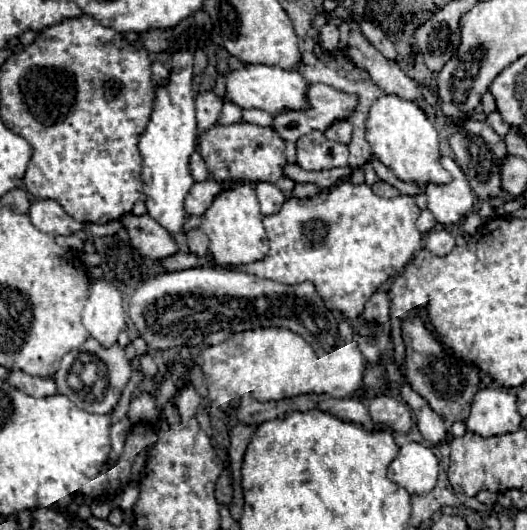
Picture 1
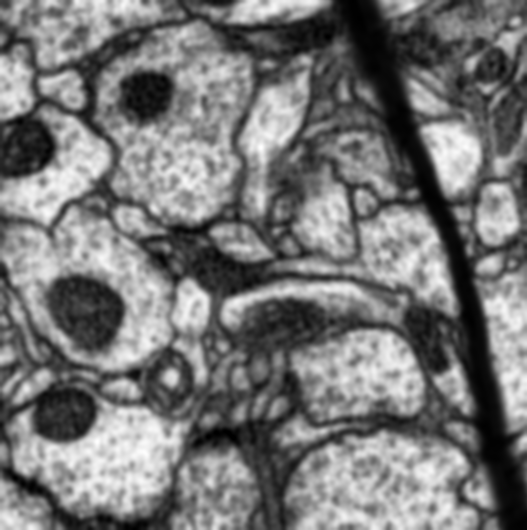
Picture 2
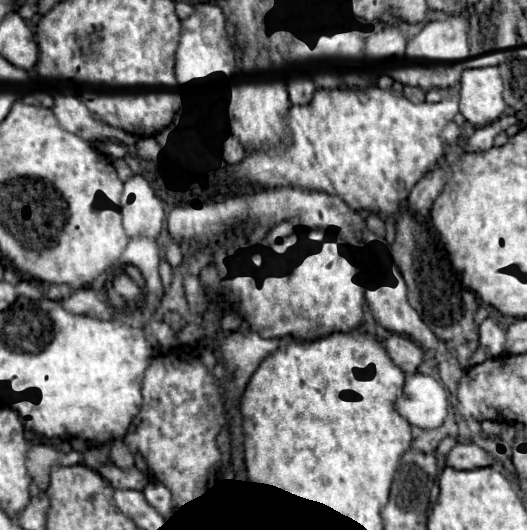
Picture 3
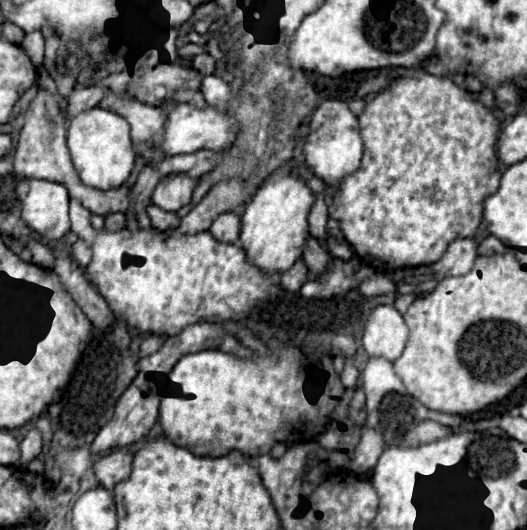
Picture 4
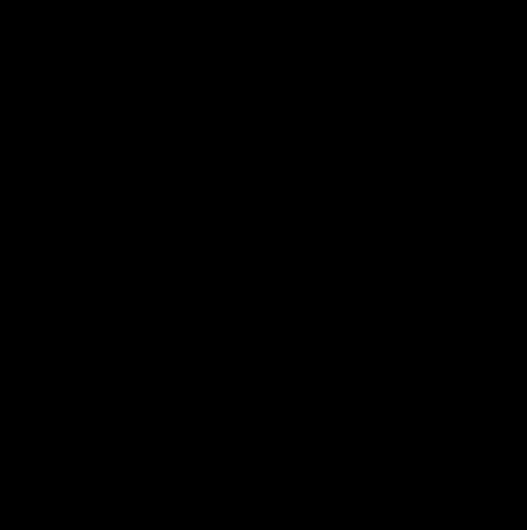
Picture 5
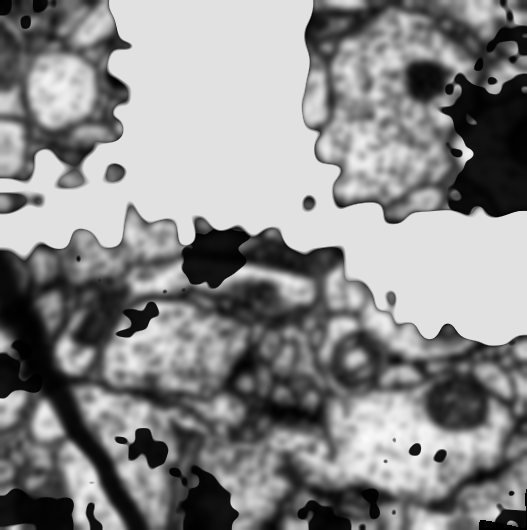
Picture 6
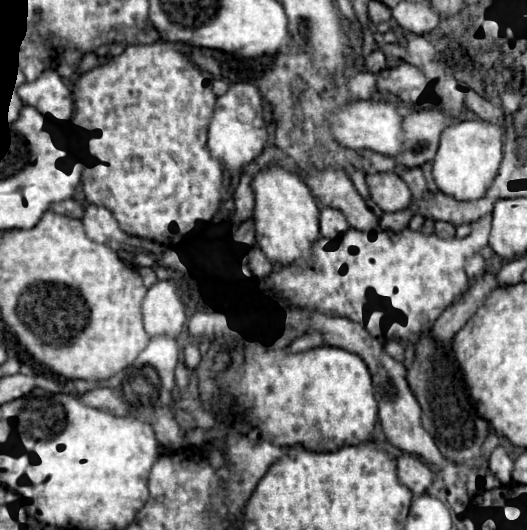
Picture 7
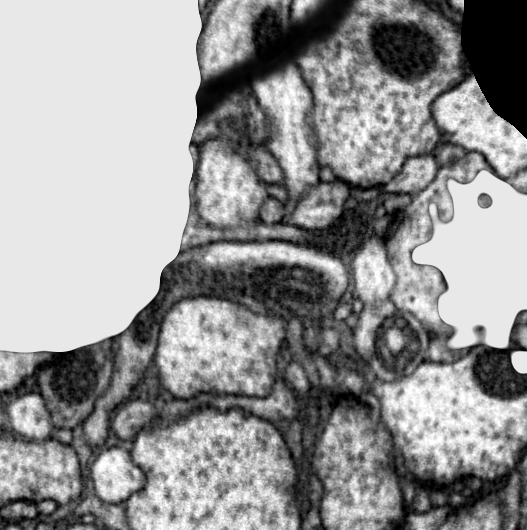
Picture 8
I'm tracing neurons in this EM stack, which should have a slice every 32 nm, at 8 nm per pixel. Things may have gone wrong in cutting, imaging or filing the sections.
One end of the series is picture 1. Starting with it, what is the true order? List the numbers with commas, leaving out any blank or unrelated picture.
1, 8, 2, 6, 3, 7, 4

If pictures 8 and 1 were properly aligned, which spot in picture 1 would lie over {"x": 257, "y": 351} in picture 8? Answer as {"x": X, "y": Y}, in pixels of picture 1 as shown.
{"x": 224, "y": 377}

